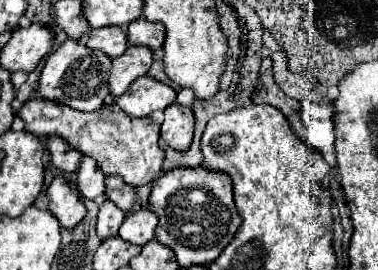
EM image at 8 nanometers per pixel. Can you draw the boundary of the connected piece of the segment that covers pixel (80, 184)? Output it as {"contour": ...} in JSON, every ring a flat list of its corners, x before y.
{"contour":[[90,157,80,159,80,167,76,171,76,191,82,199,98,199,104,195,104,173,96,167,96,161]]}

